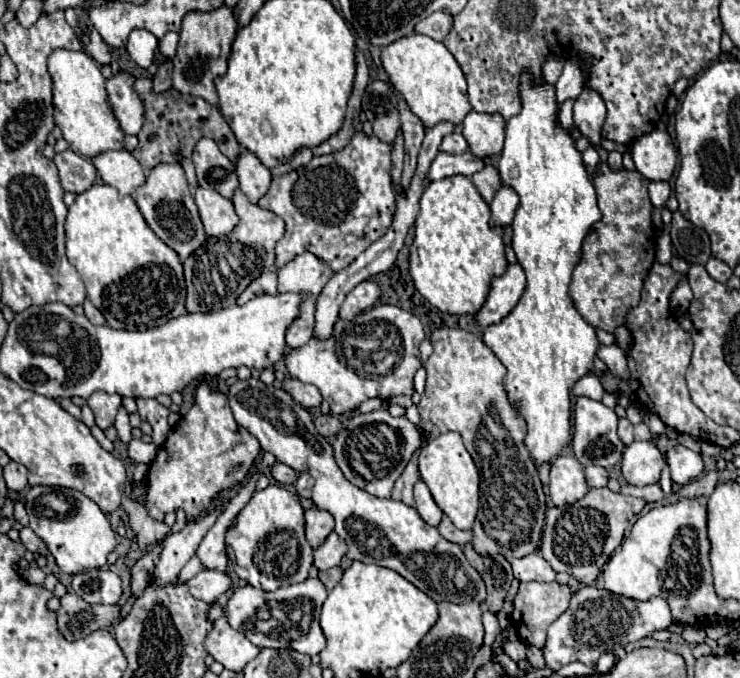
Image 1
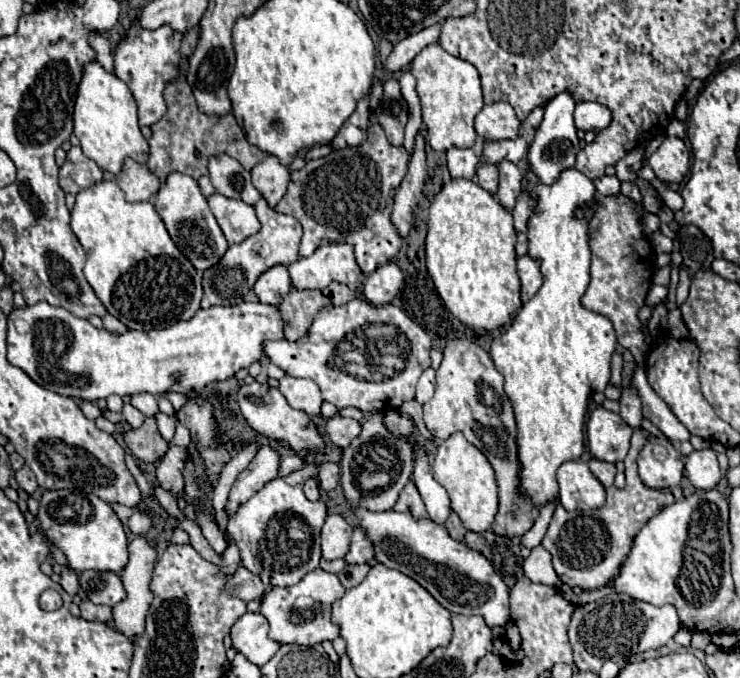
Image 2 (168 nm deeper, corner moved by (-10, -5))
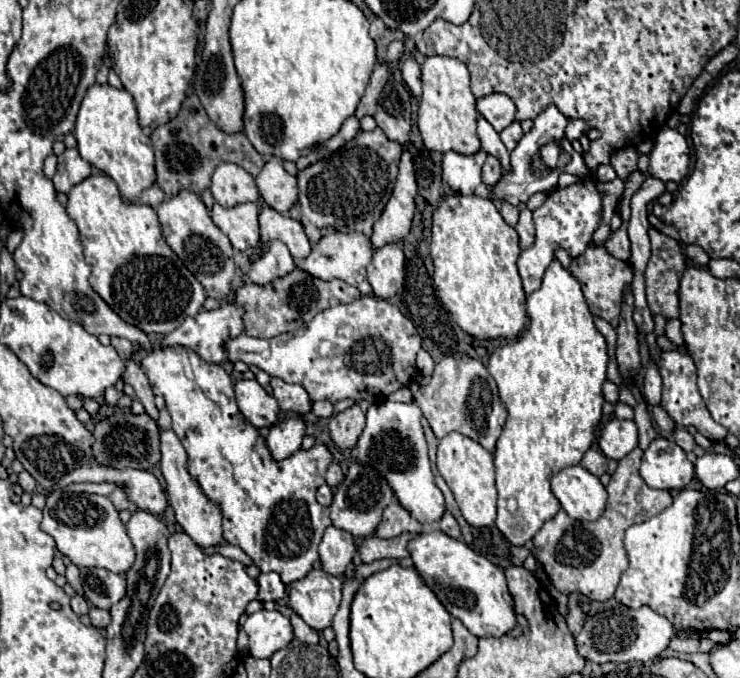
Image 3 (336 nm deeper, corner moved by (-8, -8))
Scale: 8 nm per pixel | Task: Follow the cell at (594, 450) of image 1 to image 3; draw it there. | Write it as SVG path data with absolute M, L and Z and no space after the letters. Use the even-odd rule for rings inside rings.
M610 418L608 422L604 422L598 444L608 458L622 460L628 452L638 446L638 428L634 420Z

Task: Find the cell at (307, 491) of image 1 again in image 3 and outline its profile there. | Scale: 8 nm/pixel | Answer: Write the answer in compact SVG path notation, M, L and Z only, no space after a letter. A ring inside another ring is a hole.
M330 464L330 468L328 468L328 472L326 472L326 484L330 486L330 488L334 488L334 486L338 486L340 482L344 480L344 472L342 472L342 468L340 468L340 464Z

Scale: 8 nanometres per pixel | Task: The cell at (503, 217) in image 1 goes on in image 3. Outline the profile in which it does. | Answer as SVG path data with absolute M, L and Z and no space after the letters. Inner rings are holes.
M478 114L478 118L476 118L476 128L478 128L478 138L480 138L480 142L482 142L482 150L486 150L488 154L496 156L496 158L500 160L504 172L510 170L510 166L508 166L508 164L510 164L508 150L506 150L504 142L500 140L498 132L492 128L492 124Z

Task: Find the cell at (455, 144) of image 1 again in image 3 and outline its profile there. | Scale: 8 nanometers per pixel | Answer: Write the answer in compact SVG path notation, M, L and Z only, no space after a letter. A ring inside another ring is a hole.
M480 150L472 156L464 156L458 152L446 152L442 162L442 180L456 194L472 194L476 186L482 184L482 164L486 152Z

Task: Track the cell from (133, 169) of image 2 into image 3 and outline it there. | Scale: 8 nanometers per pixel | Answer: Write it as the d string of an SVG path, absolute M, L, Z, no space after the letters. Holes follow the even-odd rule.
M152 186L152 188L148 188L148 190L144 190L142 192L142 196L140 196L140 202L142 204L148 204L148 206L152 206L152 208L156 208L160 202L164 202L166 200L166 196L164 196L164 192L158 188L158 186Z

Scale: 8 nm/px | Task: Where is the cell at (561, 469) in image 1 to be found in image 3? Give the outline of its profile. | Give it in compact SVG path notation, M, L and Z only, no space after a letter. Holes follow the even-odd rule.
M568 466L552 476L552 492L574 520L596 520L606 508L606 488L582 466Z

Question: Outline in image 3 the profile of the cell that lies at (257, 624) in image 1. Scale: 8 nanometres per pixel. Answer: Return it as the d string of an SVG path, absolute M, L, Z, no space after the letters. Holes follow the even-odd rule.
M312 570L306 578L296 580L288 586L288 598L292 610L304 618L314 630L332 626L332 618L342 600L342 580L326 574L324 570Z

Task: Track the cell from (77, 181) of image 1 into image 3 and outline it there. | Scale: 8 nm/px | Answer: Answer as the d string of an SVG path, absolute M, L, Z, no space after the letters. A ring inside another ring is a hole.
M76 148L64 150L64 154L58 156L58 170L52 178L56 192L68 194L74 184L78 184L78 182L82 182L84 178L90 176L90 168L92 166L86 160L80 158Z

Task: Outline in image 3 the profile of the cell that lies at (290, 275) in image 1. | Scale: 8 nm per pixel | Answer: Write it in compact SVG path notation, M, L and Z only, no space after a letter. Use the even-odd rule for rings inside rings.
M332 232L332 234L324 236L324 238L320 238L320 242L316 242L312 246L310 256L300 260L298 268L306 270L312 276L322 278L322 280L340 278L340 280L356 286L364 296L370 296L372 288L370 288L370 284L366 280L366 270L370 266L372 254L374 254L372 244L370 244L370 240L364 234L356 234L356 232L352 232L352 234L348 234L348 232Z

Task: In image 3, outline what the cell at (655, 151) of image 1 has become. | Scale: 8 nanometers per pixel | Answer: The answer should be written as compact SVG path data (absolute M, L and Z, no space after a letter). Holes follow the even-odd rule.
M662 128L650 152L650 174L664 182L682 182L690 170L690 148L676 128Z

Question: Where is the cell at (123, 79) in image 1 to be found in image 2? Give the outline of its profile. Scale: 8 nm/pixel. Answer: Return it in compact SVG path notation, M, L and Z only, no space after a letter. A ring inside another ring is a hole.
M132 25L124 41L114 51L114 73L120 81L128 83L128 89L136 99L140 127L154 125L166 113L162 91L166 83L176 77L176 67L180 63L180 51L178 51L180 43L182 43L182 33L170 29L168 25L162 25L154 31Z

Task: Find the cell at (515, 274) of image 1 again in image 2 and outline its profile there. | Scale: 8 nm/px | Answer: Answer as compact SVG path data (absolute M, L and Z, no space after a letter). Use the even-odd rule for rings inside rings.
M528 255L518 259L518 275L522 279L522 303L534 297L534 293L542 285L542 273L540 273L540 263L536 259L530 259Z

